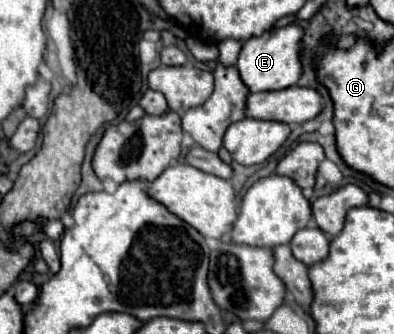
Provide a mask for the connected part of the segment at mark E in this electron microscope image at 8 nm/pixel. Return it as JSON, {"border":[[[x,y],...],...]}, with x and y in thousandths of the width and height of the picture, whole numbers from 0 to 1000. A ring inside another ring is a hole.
{"border":[[[731,72],[716,84],[690,84],[670,108],[635,114],[614,132],[614,156],[604,168],[599,204],[619,251],[635,263],[635,275],[716,269],[756,246],[756,234],[766,228],[766,186],[761,186],[761,156],[772,144],[766,114],[772,114],[772,84],[751,72]]]}

